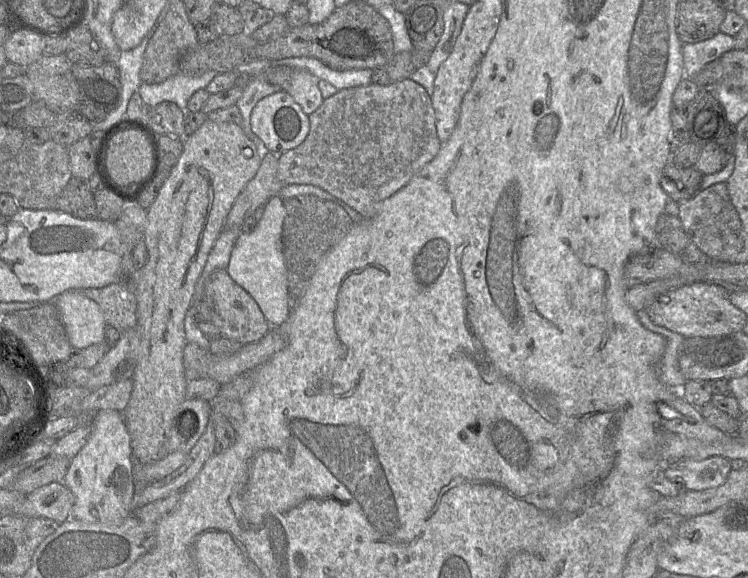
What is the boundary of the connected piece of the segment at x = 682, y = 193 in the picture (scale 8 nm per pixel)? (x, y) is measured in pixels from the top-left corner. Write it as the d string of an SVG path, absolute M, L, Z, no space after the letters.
M670 160L663 168L660 185L671 199L683 202L701 190L703 176L694 166L678 167Z

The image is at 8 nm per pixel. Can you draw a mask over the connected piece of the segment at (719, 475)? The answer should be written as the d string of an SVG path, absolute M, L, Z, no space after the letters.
M721 456L703 460L686 459L670 463L664 476L686 491L703 491L722 485L732 471L732 463Z

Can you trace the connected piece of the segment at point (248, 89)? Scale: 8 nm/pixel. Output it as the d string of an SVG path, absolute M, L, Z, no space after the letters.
M255 76L246 82L246 85L243 87L242 96L236 102L242 116L242 129L255 144L261 159L269 151L262 140L260 140L251 129L251 112L258 101L279 91L281 91L279 86L267 82L262 76Z

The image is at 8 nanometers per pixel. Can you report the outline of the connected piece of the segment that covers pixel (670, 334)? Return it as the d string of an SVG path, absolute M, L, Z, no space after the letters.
M647 310L636 312L641 324L648 330L662 335L666 339L666 349L658 365L658 378L661 382L672 388L682 388L687 382L683 377L678 363L679 348L685 338L676 332L654 324L647 313Z

